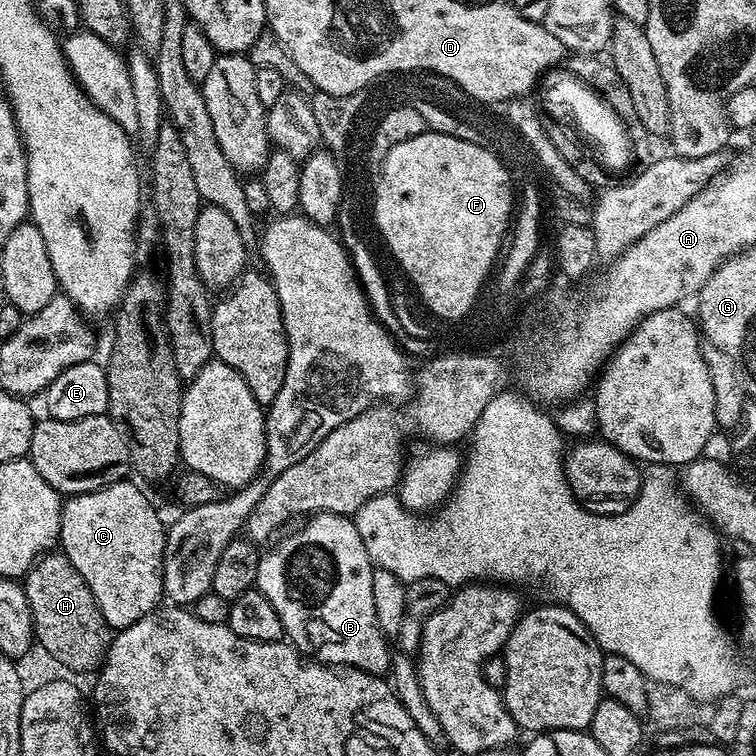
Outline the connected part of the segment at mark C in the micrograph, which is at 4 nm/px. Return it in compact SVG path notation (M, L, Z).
M131 479L119 480L105 488L93 492L83 492L77 496L67 497L60 509L59 547L70 558L74 570L82 574L86 586L102 610L102 618L113 630L134 626L146 614L156 611L164 596L164 537L165 521L160 521L154 505L139 488L139 483L131 484Z

